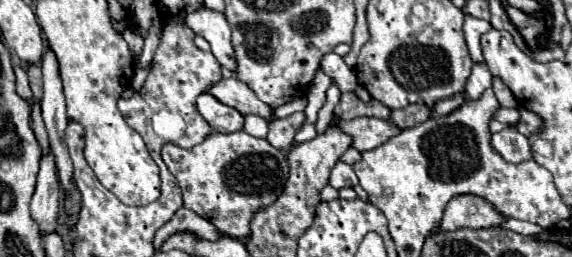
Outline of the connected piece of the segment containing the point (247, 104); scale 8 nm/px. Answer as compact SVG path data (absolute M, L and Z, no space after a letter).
M236 77L222 79L208 93L214 95L224 105L238 109L242 115L252 113L252 115L260 115L264 119L272 117L272 107L268 107L266 103L260 103L260 99L256 99L256 93L246 83L240 83L240 79L236 79Z

